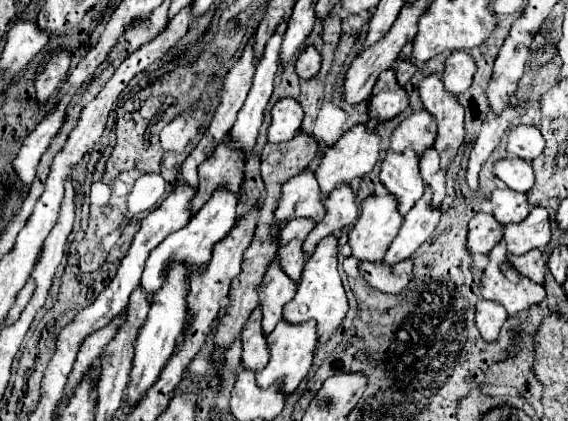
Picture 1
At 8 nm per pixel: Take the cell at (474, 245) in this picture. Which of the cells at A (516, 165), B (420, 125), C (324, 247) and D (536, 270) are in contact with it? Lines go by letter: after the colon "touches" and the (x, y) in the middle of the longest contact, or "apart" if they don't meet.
A: apart
B: apart
C: apart
D: apart

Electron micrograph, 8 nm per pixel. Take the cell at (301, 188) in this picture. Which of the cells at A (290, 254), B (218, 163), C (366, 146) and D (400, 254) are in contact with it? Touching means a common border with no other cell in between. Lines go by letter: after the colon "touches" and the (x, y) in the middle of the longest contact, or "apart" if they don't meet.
A: touches (298, 217)
B: apart
C: touches (319, 184)
D: apart

